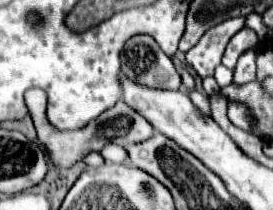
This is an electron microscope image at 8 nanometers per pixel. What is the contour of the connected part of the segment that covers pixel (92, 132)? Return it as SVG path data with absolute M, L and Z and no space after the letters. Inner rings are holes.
M28 89L26 91L26 105L30 109L34 127L38 131L38 141L46 147L46 153L48 153L52 165L56 165L56 167L68 169L68 167L80 163L88 153L102 151L108 143L118 143L124 147L124 145L132 145L132 143L142 143L154 135L154 127L142 115L138 115L132 107L128 107L124 101L118 101L112 109L104 111L100 117L92 119L86 127L82 127L78 131L58 131L44 117L44 95L46 93L42 89Z

